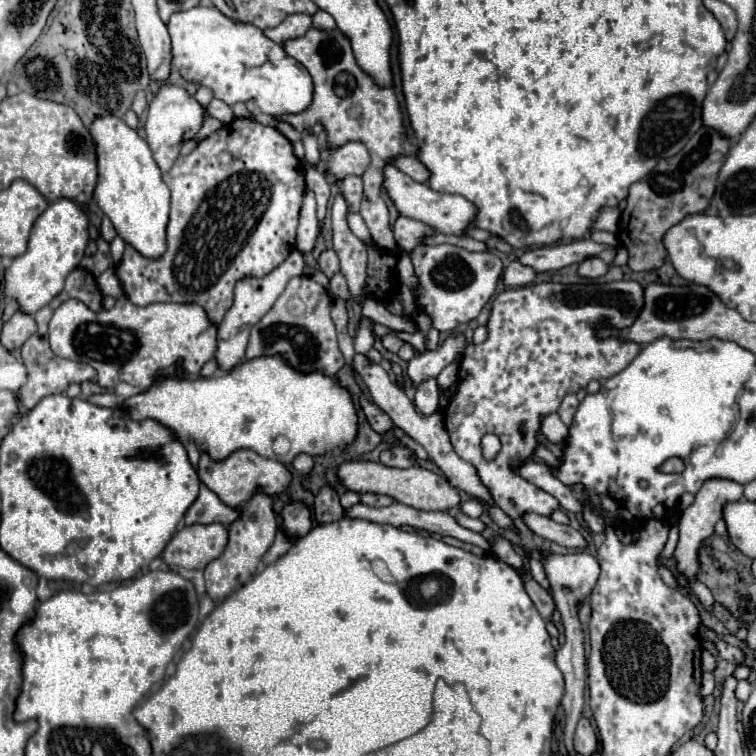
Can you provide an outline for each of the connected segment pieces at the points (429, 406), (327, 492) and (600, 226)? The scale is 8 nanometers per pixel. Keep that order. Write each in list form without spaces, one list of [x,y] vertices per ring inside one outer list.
[[[434,378],[422,382],[416,388],[416,398],[414,398],[414,406],[418,412],[422,412],[424,416],[430,416],[438,410],[438,382]]]
[[[324,486],[314,500],[316,500],[316,502],[314,502],[312,512],[314,512],[314,520],[316,520],[318,524],[338,522],[338,520],[344,516],[344,508],[342,508],[340,502],[338,502],[338,494],[334,492],[334,496],[332,496],[332,488]]]
[[[602,208],[602,210],[600,210],[598,220],[594,222],[594,230],[608,230],[608,232],[616,232],[618,218],[620,218],[618,208]]]

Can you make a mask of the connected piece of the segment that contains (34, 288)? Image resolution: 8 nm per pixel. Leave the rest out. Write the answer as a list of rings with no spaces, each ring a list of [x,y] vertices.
[[[60,198],[34,222],[28,250],[12,260],[4,272],[4,296],[20,304],[24,314],[34,314],[64,288],[66,276],[78,268],[88,242],[88,218],[74,200]]]

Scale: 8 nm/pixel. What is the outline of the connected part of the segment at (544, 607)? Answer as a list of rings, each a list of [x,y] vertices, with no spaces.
[[[534,578],[524,580],[524,588],[526,588],[526,594],[530,596],[530,600],[534,602],[536,610],[540,612],[540,616],[544,620],[550,620],[550,616],[554,612],[554,600],[552,600],[552,596]]]

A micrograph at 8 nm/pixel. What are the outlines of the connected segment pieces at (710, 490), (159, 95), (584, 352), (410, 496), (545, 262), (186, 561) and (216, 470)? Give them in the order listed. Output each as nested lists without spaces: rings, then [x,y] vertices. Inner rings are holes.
[[[710,478],[710,480],[706,480],[706,482],[702,484],[702,488],[698,490],[694,504],[682,512],[680,524],[678,524],[678,528],[680,528],[680,538],[678,538],[678,546],[676,546],[676,552],[674,552],[674,560],[676,560],[676,570],[678,570],[678,574],[682,574],[688,582],[698,578],[698,572],[700,572],[698,550],[700,550],[702,542],[714,534],[714,524],[722,518],[722,506],[724,506],[726,502],[740,500],[740,498],[742,498],[742,492],[744,492],[744,486],[738,484],[738,482],[724,480],[724,478]]]
[[[160,84],[158,92],[154,94],[154,100],[150,102],[148,106],[148,116],[146,116],[146,140],[148,140],[148,146],[154,154],[154,160],[158,164],[158,168],[162,172],[168,172],[174,164],[174,160],[178,158],[180,154],[180,146],[182,142],[190,136],[196,134],[196,130],[200,130],[202,122],[206,116],[212,116],[224,124],[232,122],[234,114],[232,114],[232,108],[228,104],[224,104],[222,100],[212,100],[208,106],[202,106],[198,104],[184,88],[180,86],[174,86],[174,84]]]
[[[618,280],[608,284],[554,284],[542,282],[534,286],[522,286],[504,290],[494,298],[490,320],[488,320],[488,340],[484,344],[470,344],[464,350],[458,372],[458,390],[450,398],[450,404],[444,410],[444,424],[450,432],[450,442],[460,458],[476,468],[480,482],[490,490],[494,504],[512,519],[522,517],[525,512],[534,512],[542,516],[550,516],[556,508],[560,508],[558,500],[548,492],[536,488],[526,482],[510,468],[524,462],[532,456],[536,442],[536,432],[540,430],[540,420],[546,414],[558,410],[562,398],[566,394],[574,394],[580,388],[586,388],[590,380],[608,380],[610,376],[622,372],[638,354],[640,346],[634,342],[622,342],[616,338],[598,340],[594,338],[594,326],[600,320],[608,320],[616,328],[630,326],[638,312],[642,310],[644,296],[642,286],[632,280]],[[484,434],[496,434],[502,442],[500,452],[494,460],[484,460],[480,440]]]
[[[350,460],[338,466],[338,480],[346,490],[358,492],[358,494],[386,494],[394,498],[400,504],[412,506],[416,510],[448,510],[458,506],[460,496],[458,490],[448,484],[442,476],[434,474],[432,470],[410,466],[410,468],[390,468],[380,462],[370,462],[370,460]]]
[[[584,238],[584,240],[576,240],[570,244],[562,244],[562,246],[534,248],[534,250],[524,252],[518,260],[520,264],[534,268],[536,272],[548,272],[548,270],[566,268],[570,264],[578,264],[584,258],[592,258],[592,256],[598,256],[606,264],[610,264],[616,256],[616,250],[612,246],[596,244],[594,240]]]
[[[196,524],[196,526],[184,526],[166,546],[164,550],[164,562],[168,566],[180,566],[180,568],[188,568],[188,570],[204,570],[208,566],[208,562],[216,560],[224,546],[228,542],[228,532],[222,524]]]
[[[236,450],[224,460],[212,460],[206,452],[200,454],[198,462],[198,478],[226,504],[232,508],[238,508],[242,502],[246,502],[258,488],[268,492],[268,494],[278,494],[284,492],[290,484],[290,472],[286,470],[284,464],[278,460],[264,458],[252,450]]]

